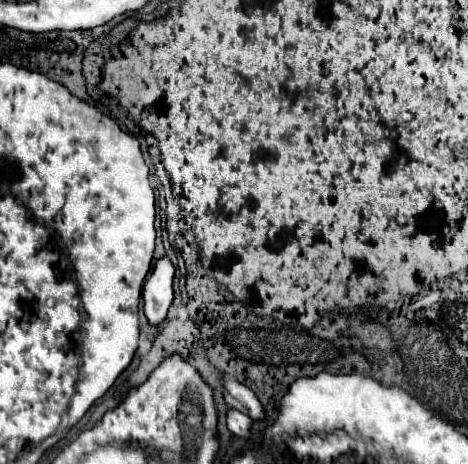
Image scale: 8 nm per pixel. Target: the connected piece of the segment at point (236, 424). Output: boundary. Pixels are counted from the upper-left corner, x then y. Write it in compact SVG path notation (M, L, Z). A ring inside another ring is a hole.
M229 408L229 412L227 412L227 428L233 434L237 434L241 438L247 438L249 436L249 426L251 426L251 418L247 414L243 414L243 412L235 410L235 408Z

